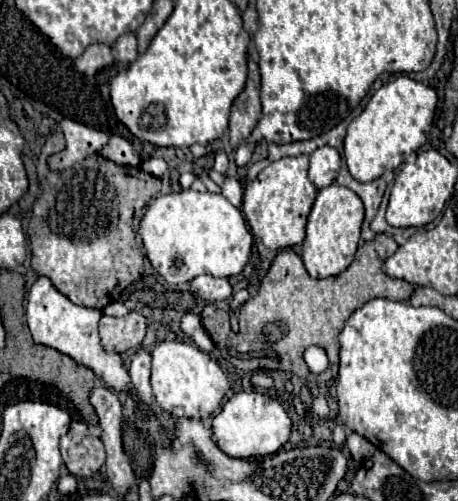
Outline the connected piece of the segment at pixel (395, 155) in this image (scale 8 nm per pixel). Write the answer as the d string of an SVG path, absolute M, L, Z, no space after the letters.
M400 76L374 92L364 112L348 126L344 140L346 166L358 182L372 182L384 170L396 170L410 152L416 152L424 142L434 120L438 96L436 92L412 78Z

